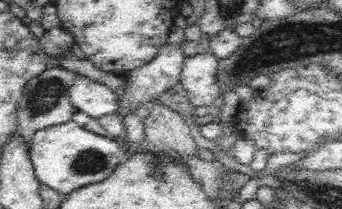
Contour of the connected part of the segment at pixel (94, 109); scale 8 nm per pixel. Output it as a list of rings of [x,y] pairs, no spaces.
[[[77,75],[70,86],[69,96],[72,105],[86,115],[99,119],[103,115],[118,111],[119,96],[115,91],[85,75]]]

